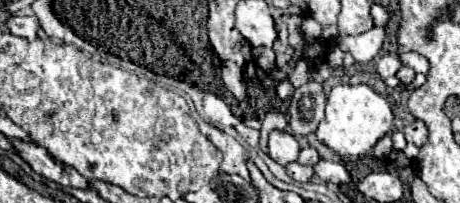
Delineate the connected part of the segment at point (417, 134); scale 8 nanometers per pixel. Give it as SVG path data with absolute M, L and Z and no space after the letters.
M416 119L408 127L404 127L404 135L406 135L408 143L414 143L416 147L422 147L426 143L426 137L428 137L428 127L426 127L424 121Z

